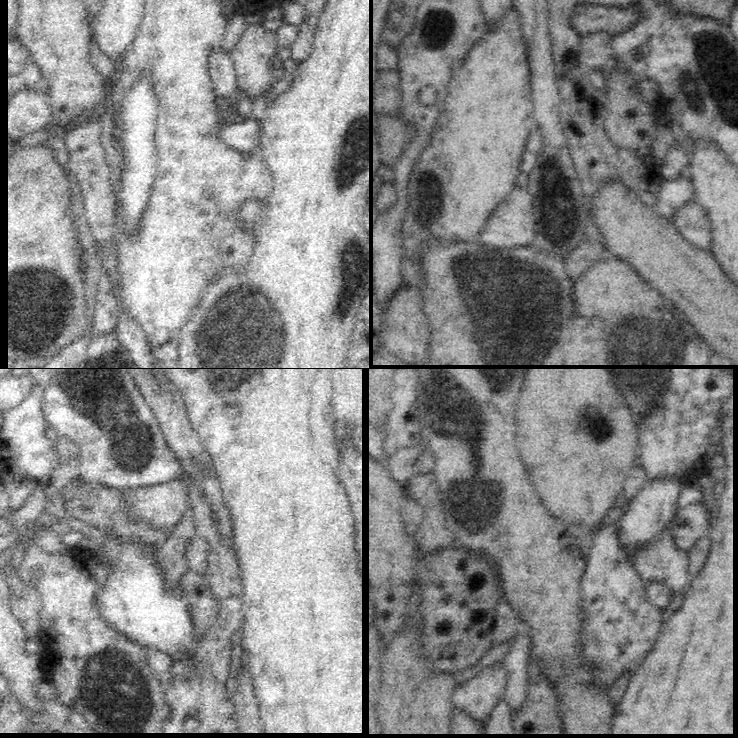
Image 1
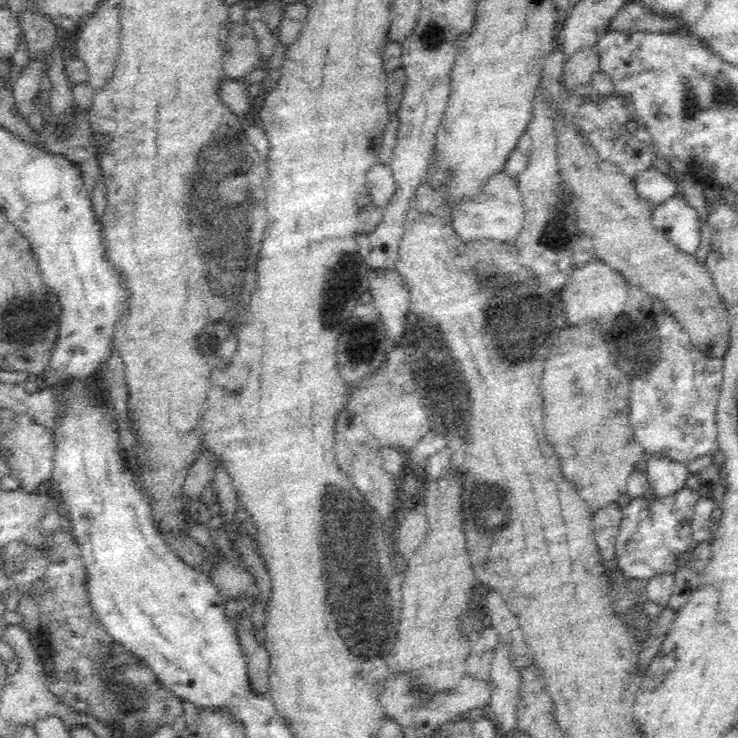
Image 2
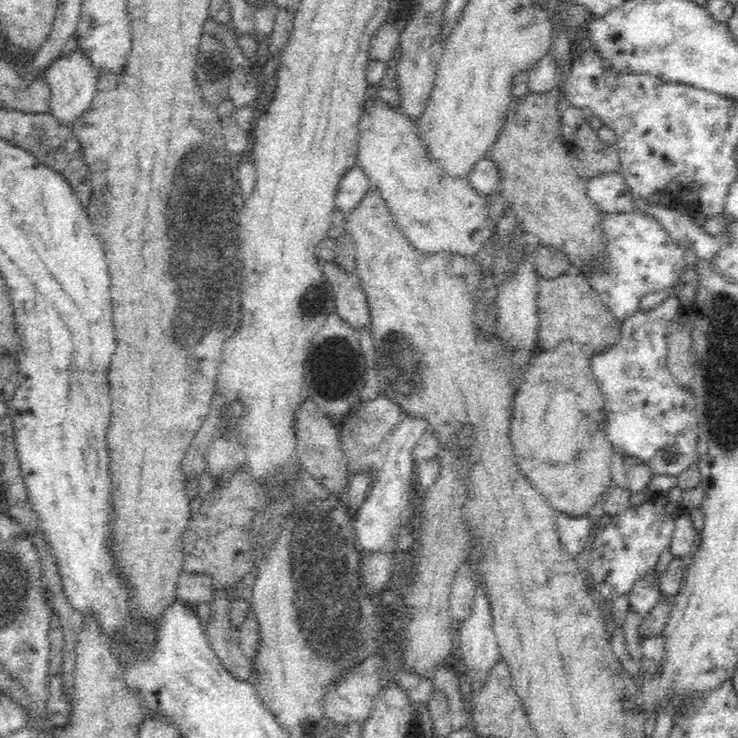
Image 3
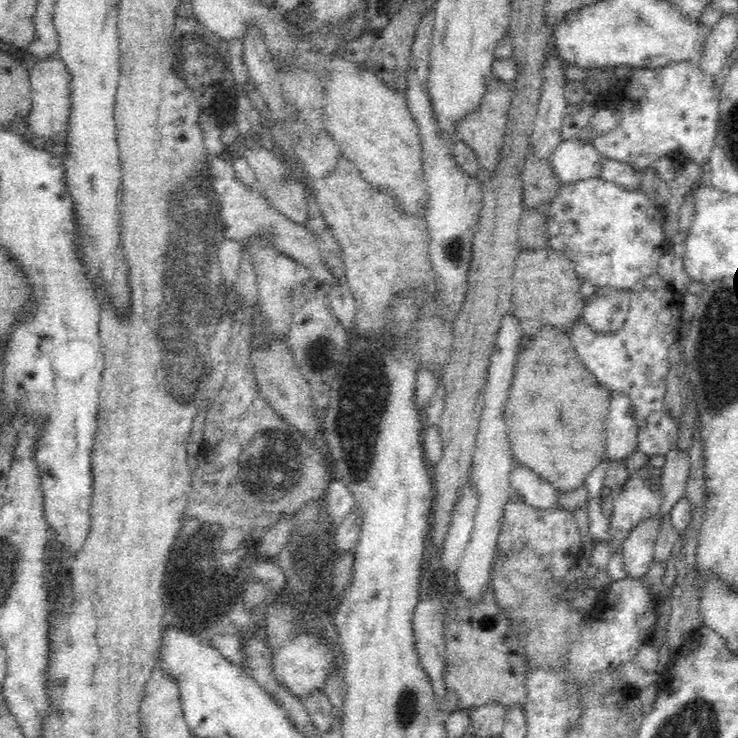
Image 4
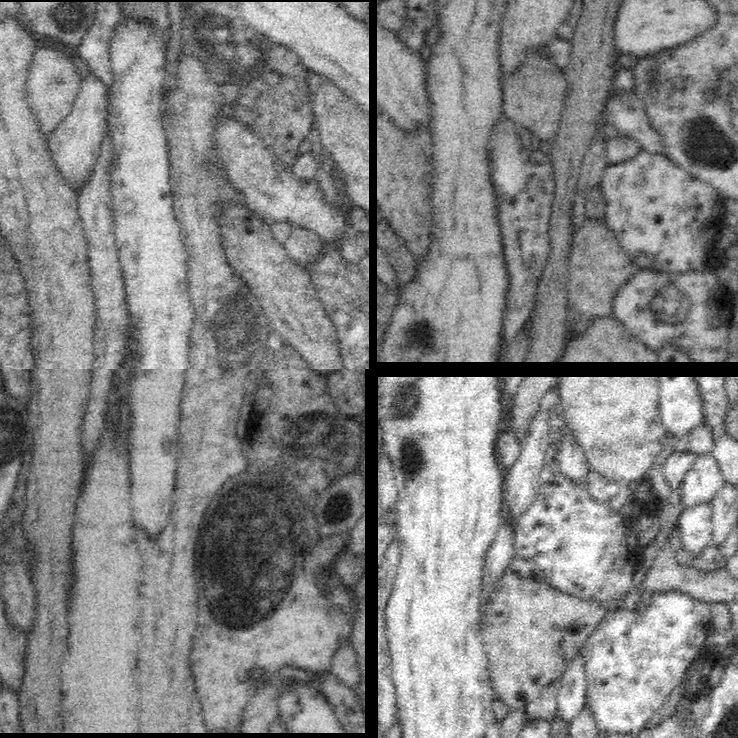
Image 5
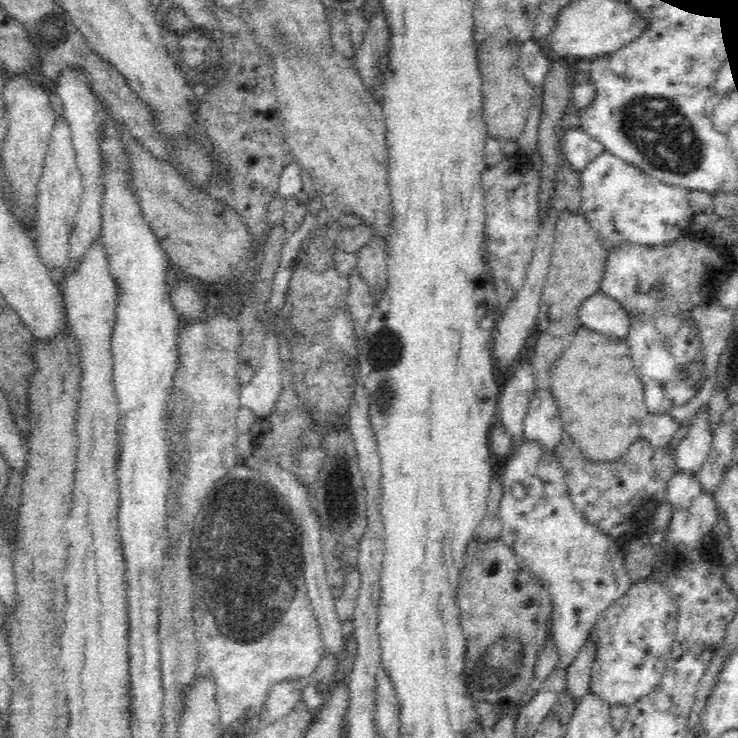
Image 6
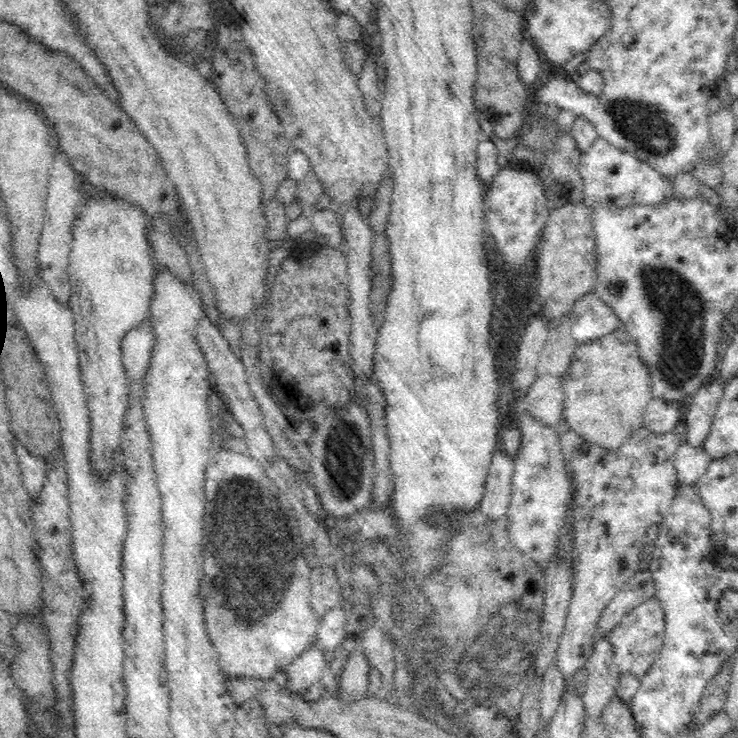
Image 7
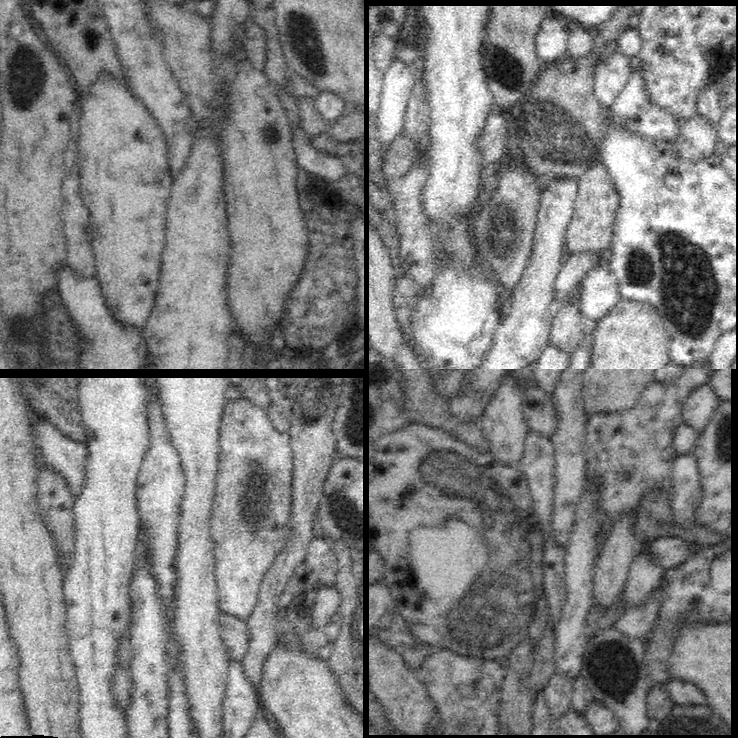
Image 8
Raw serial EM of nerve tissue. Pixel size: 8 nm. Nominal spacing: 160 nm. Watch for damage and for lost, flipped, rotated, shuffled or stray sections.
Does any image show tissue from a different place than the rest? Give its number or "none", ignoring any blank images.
none

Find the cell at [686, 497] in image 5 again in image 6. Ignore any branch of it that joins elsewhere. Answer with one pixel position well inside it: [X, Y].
[692, 453]

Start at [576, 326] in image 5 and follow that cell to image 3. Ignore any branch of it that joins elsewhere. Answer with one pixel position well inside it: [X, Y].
[572, 309]

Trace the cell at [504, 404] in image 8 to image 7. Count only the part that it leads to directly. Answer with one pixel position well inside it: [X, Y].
[496, 503]

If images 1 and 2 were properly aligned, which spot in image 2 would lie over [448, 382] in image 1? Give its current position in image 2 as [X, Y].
[453, 386]

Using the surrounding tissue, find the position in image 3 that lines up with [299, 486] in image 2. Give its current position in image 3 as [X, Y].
[273, 506]

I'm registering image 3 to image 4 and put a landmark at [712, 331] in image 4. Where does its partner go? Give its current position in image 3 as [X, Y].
[723, 348]

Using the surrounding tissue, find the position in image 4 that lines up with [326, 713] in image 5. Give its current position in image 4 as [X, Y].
[289, 729]

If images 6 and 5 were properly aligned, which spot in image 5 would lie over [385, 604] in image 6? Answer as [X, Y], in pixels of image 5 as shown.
[401, 606]

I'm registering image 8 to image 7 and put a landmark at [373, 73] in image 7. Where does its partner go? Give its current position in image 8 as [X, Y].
[400, 35]

